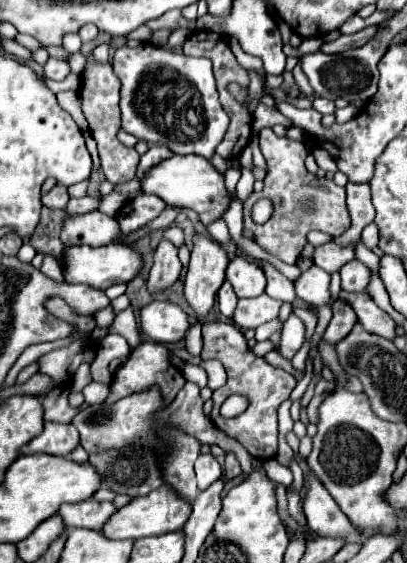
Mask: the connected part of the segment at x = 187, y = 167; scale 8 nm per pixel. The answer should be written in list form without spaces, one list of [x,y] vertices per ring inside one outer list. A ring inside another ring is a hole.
[[[173,155],[171,159],[161,161],[145,175],[145,179],[141,181],[141,189],[143,193],[159,195],[167,205],[197,211],[203,225],[209,225],[211,221],[223,217],[231,203],[231,193],[225,187],[223,173],[219,173],[211,165],[211,161],[201,159],[201,155]]]

